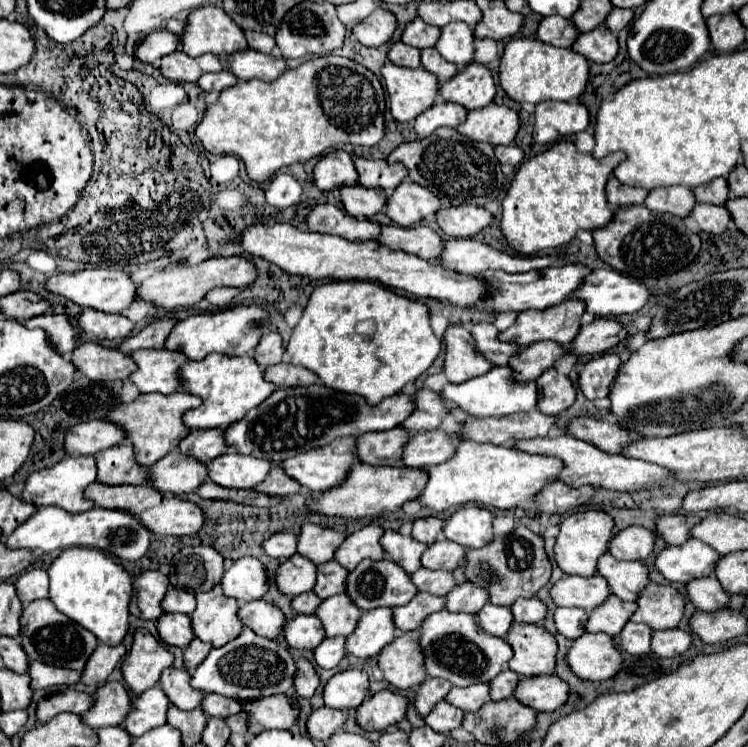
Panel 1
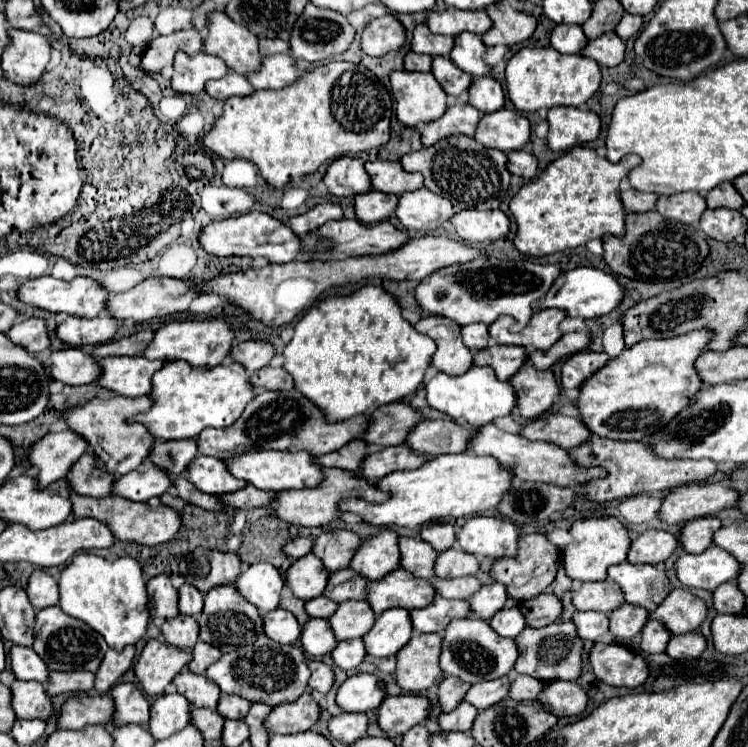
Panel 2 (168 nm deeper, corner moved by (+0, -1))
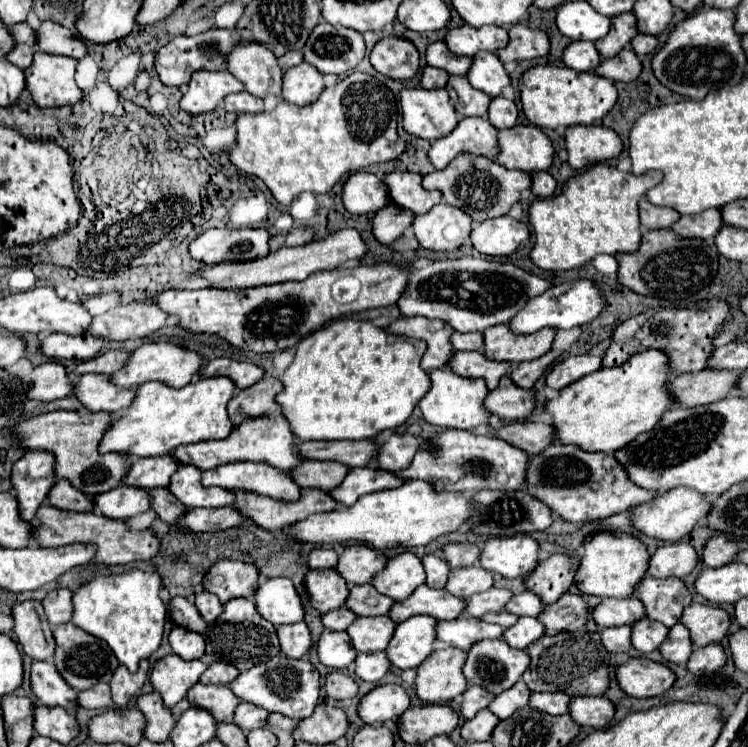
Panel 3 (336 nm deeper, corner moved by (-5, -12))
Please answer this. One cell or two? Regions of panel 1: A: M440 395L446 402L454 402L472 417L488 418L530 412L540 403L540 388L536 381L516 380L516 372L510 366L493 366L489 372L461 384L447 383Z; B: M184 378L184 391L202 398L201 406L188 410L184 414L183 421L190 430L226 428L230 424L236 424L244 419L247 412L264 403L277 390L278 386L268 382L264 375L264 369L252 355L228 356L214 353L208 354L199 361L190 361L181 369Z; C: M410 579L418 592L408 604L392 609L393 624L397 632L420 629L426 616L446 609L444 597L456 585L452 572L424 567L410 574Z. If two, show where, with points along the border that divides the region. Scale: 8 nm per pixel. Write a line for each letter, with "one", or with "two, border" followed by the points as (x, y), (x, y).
A: one
B: one
C: two, border (418, 591), (428, 591), (443, 597)

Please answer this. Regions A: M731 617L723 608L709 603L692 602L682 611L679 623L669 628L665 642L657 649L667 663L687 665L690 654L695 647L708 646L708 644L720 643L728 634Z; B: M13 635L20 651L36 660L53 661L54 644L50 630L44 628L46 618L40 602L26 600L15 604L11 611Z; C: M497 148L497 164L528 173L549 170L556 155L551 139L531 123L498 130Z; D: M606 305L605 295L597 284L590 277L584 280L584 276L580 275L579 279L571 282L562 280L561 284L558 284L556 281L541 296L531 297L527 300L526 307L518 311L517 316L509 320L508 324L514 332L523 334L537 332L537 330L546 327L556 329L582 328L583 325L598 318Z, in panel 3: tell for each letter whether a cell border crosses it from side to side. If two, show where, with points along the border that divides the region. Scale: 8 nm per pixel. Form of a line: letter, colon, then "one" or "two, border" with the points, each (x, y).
A: two, border (679, 623), (688, 631), (691, 643), (695, 646)
B: one
C: one
D: one

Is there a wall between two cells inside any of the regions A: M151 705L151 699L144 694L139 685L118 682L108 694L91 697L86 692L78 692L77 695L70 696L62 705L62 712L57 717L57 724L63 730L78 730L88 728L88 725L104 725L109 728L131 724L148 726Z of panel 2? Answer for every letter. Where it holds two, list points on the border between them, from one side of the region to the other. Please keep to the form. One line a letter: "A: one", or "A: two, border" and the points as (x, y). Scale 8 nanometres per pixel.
A: two, border (110, 693), (114, 704), (112, 713), (114, 725)

